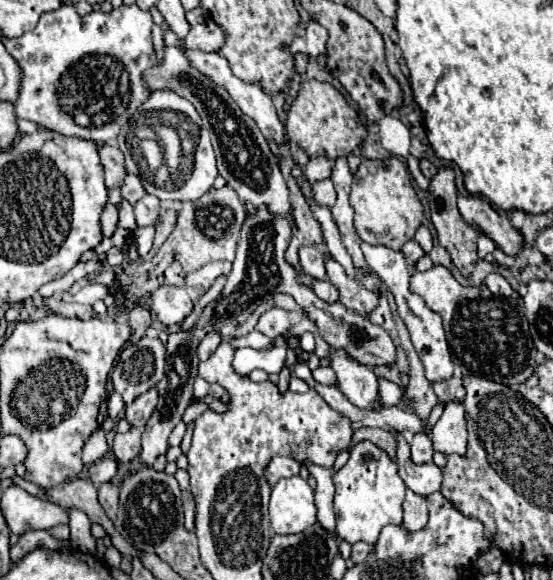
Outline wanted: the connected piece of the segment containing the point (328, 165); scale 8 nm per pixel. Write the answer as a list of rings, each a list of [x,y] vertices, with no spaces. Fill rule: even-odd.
[[[316,157],[310,159],[310,163],[304,167],[304,179],[314,185],[318,181],[324,181],[326,177],[330,177],[330,169],[332,169],[332,161],[326,157]]]

